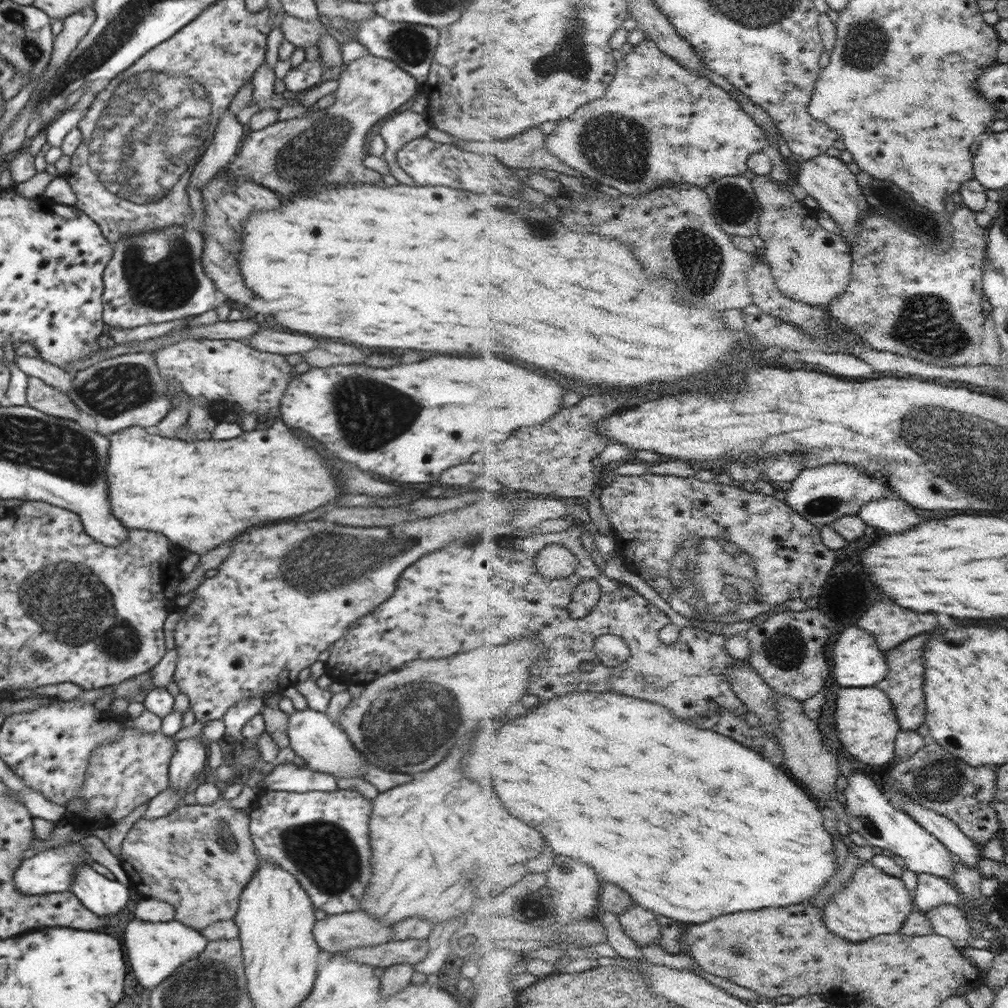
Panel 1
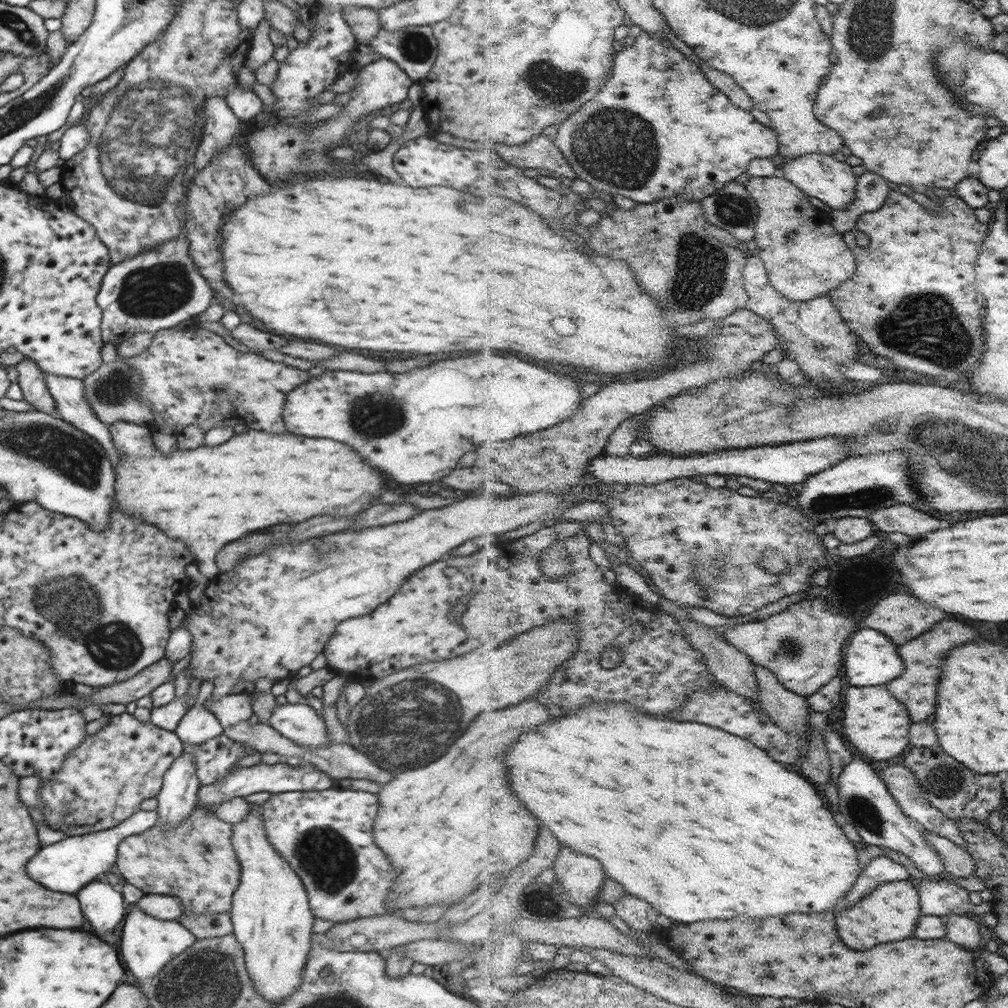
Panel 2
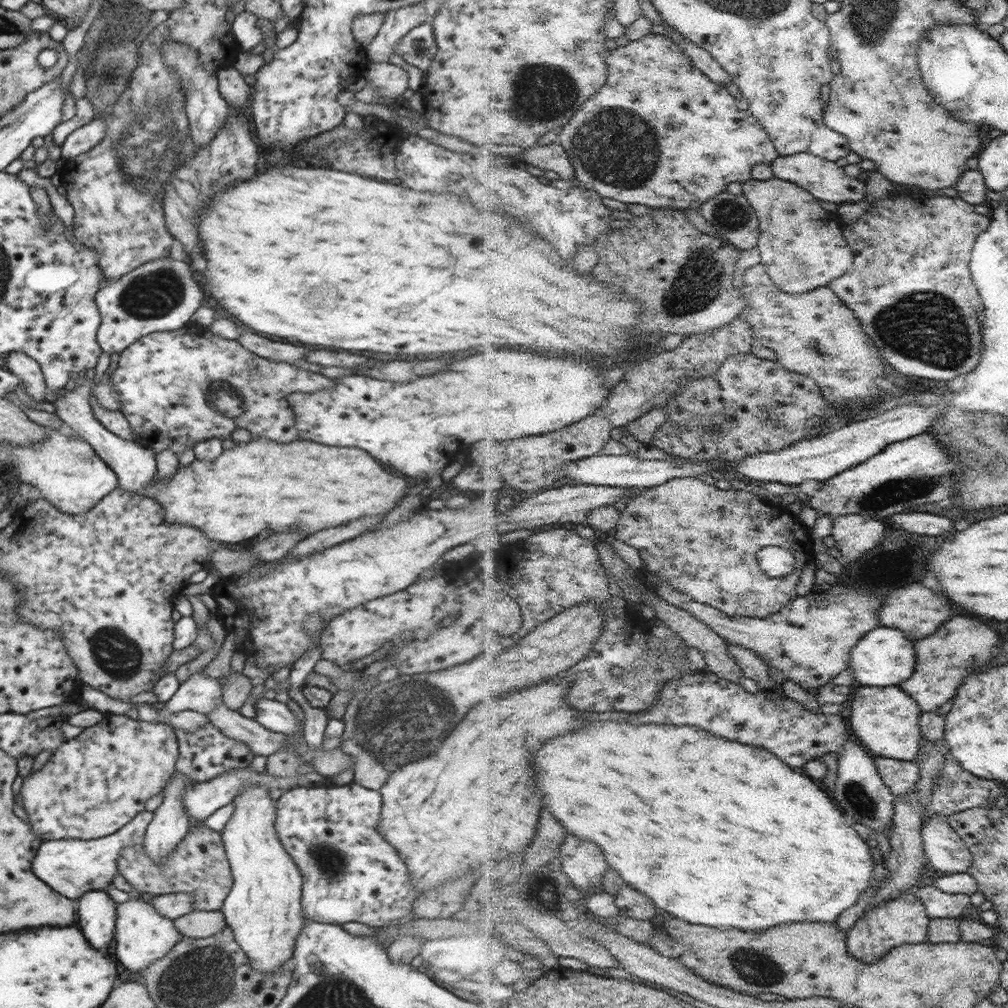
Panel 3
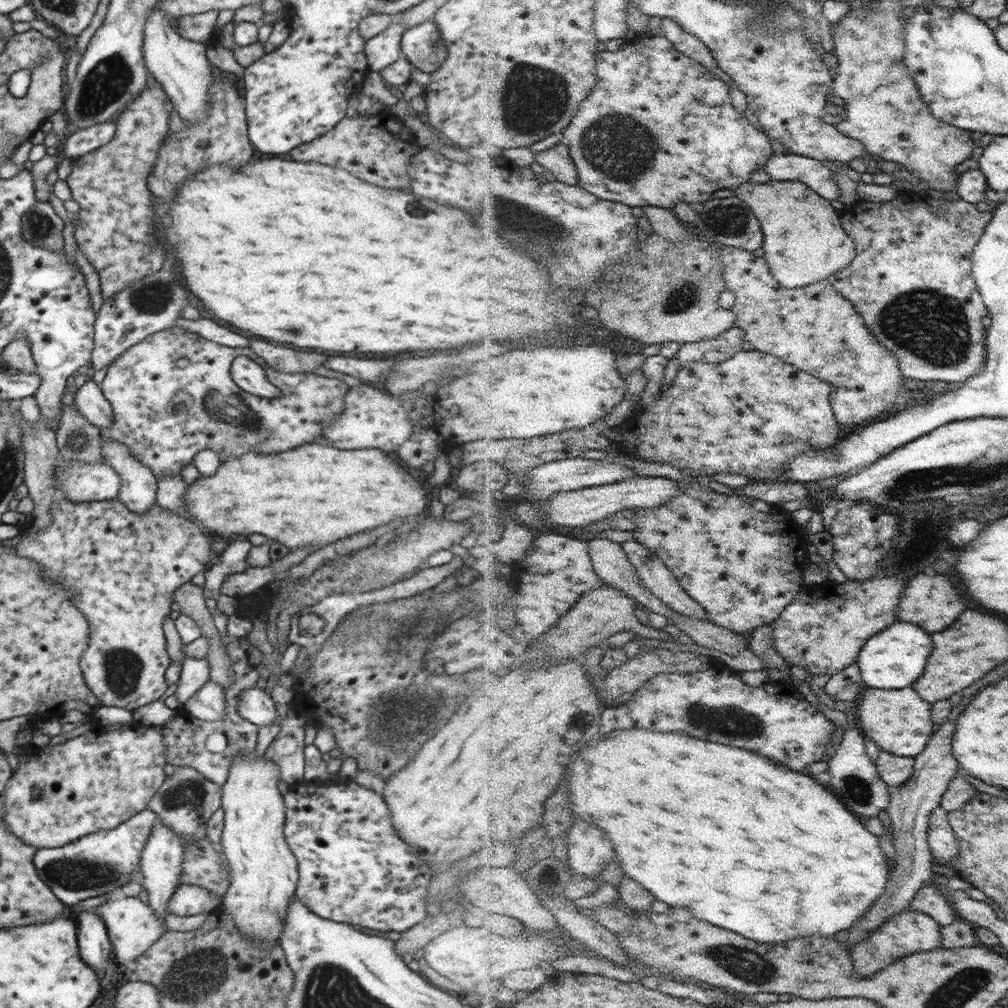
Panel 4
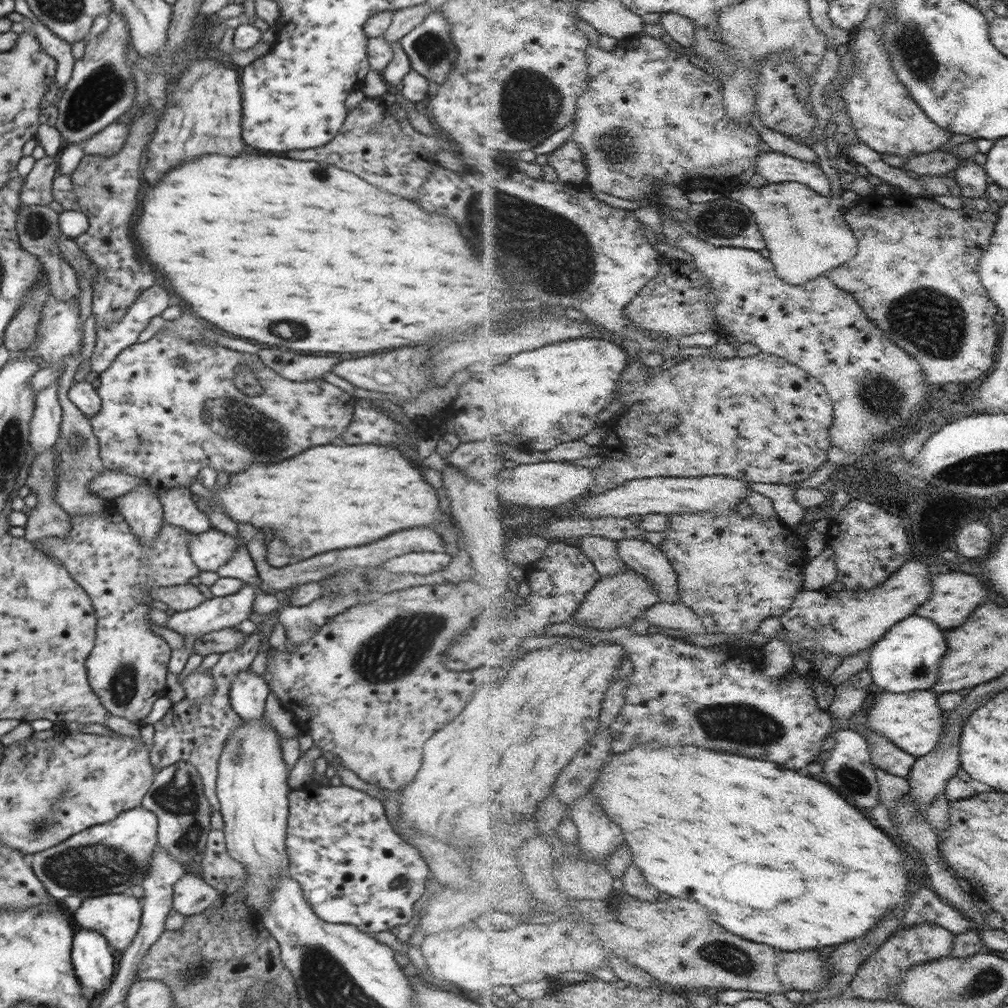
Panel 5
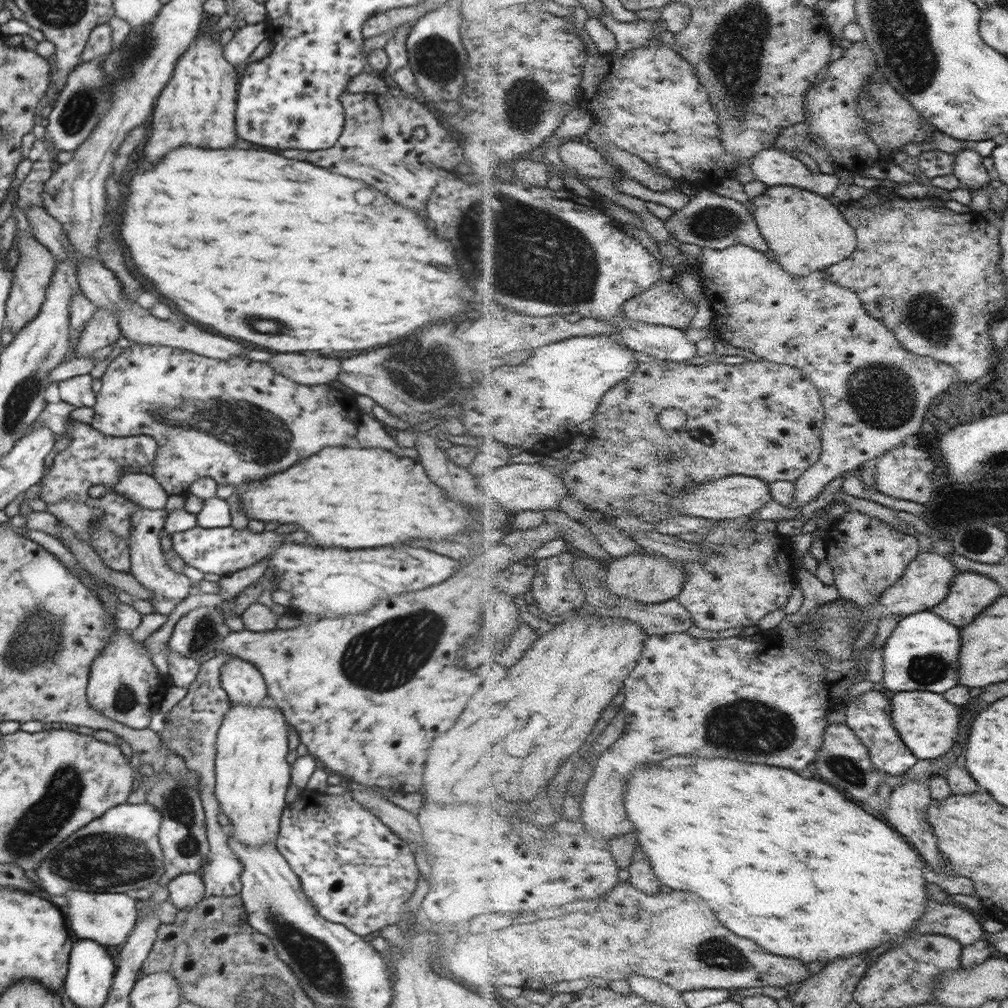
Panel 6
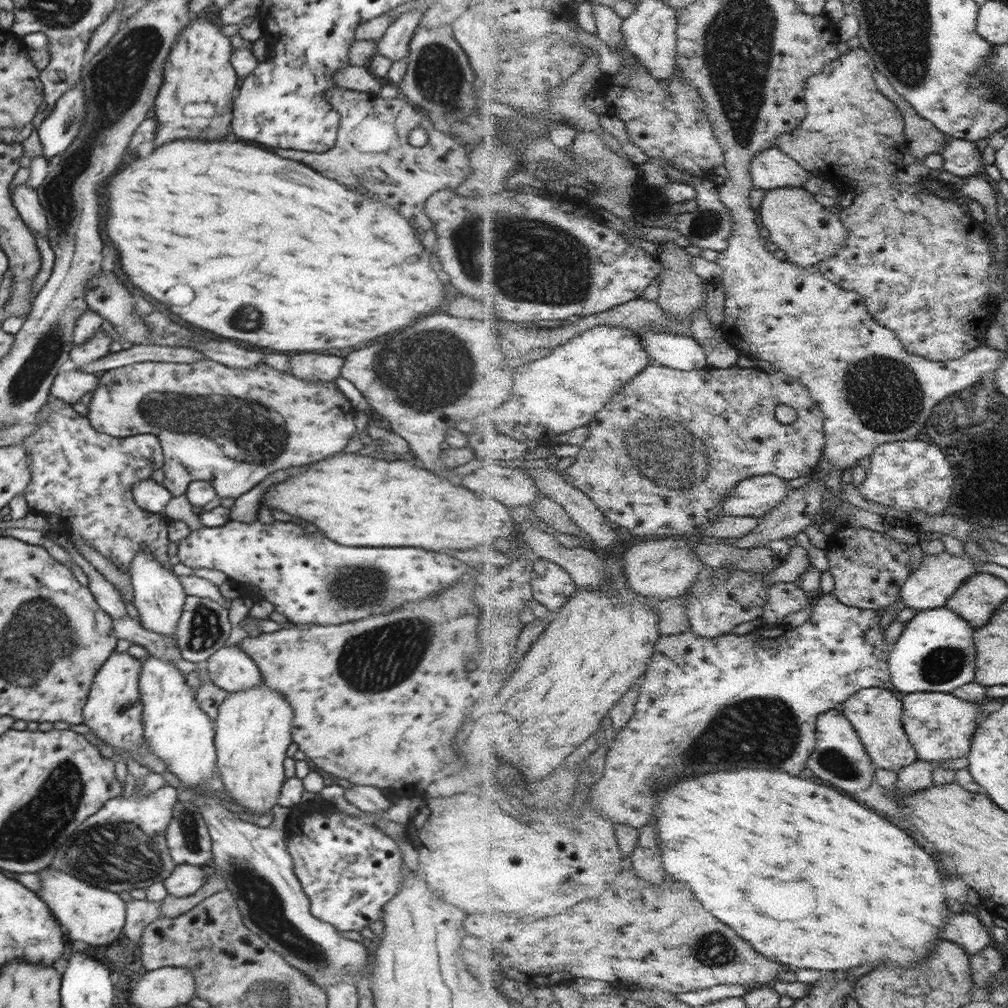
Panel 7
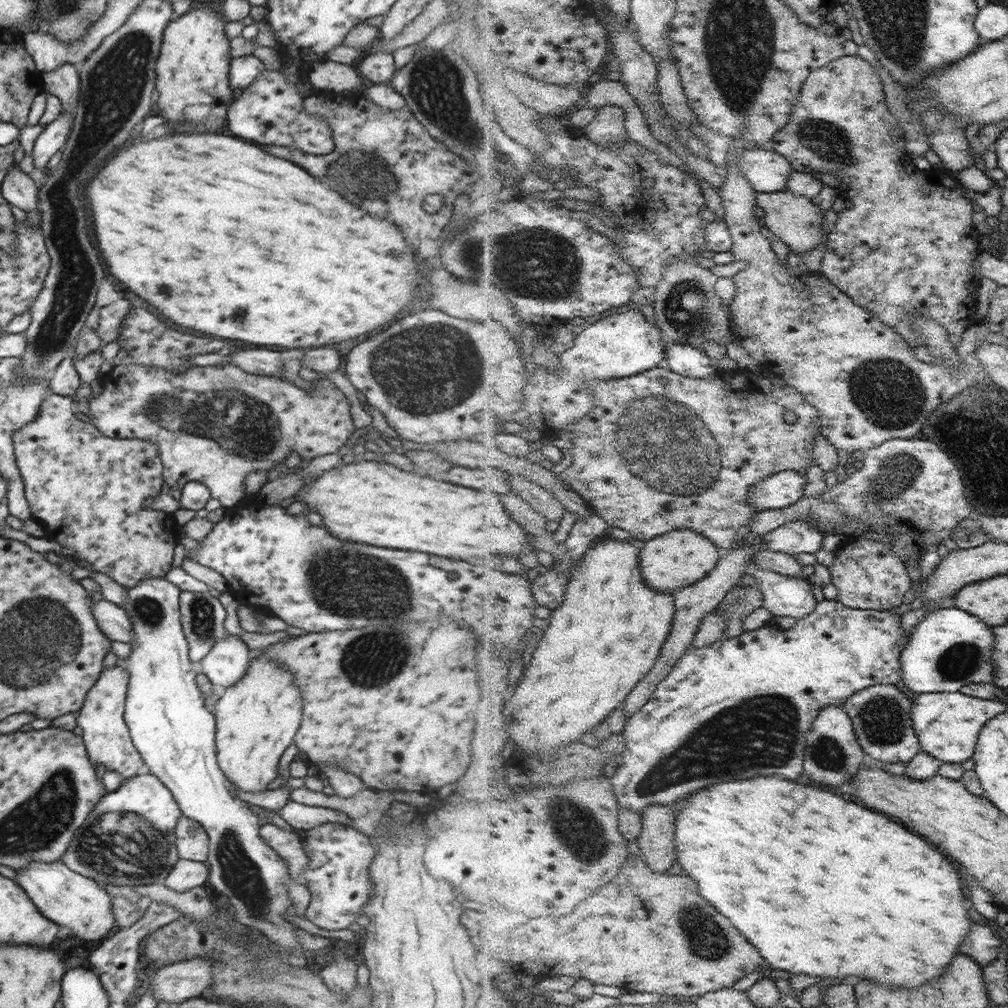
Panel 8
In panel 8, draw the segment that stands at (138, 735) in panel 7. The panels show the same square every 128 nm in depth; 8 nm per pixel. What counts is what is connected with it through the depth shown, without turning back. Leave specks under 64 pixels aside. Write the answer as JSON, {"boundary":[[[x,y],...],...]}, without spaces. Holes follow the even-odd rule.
{"boundary":[[[119,662],[114,667],[103,669],[94,686],[87,692],[76,719],[77,725],[82,728],[89,761],[95,767],[104,766],[104,770],[118,773],[122,779],[130,779],[136,775],[140,766],[144,764],[140,753],[133,745],[123,717],[128,681],[129,674]]]}

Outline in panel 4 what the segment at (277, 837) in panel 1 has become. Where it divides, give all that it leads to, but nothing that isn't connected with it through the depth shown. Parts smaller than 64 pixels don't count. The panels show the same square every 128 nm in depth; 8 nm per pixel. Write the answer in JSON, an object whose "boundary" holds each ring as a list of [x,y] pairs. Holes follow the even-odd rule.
{"boundary":[[[350,780],[350,784],[340,784],[340,802],[338,788],[330,788],[330,804],[326,792],[328,788],[324,788],[324,794],[316,796],[304,792],[302,788],[302,792],[288,792],[283,796],[286,806],[284,838],[297,858],[299,872],[296,898],[319,918],[384,932],[404,932],[426,919],[428,914],[424,898],[432,870],[406,842],[396,836],[383,796],[359,786],[354,780]]]}

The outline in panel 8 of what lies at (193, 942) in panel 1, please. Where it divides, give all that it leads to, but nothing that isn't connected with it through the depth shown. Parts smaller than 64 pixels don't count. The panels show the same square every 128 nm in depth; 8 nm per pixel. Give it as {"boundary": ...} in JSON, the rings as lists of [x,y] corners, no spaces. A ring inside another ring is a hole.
{"boundary":[[[62,861],[30,862],[15,872],[15,881],[25,890],[38,911],[56,924],[70,928],[72,936],[99,943],[116,926],[111,896],[93,878],[70,870]]]}

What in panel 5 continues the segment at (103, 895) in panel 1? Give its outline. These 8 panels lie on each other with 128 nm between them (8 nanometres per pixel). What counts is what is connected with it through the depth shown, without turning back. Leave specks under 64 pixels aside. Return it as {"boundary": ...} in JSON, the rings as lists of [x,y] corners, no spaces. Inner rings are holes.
{"boundary":[[[76,929],[72,964],[78,976],[78,982],[84,992],[101,994],[108,988],[110,977],[114,974],[114,956],[110,952],[109,942],[99,932]]]}

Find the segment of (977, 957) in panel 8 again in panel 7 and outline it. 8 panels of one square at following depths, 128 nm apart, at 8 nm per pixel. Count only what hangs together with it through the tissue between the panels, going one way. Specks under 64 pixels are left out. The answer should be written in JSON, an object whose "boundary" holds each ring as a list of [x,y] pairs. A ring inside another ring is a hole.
{"boundary":[[[956,914],[950,926],[941,932],[942,938],[958,943],[970,955],[978,954],[990,944],[991,931],[974,914]]]}

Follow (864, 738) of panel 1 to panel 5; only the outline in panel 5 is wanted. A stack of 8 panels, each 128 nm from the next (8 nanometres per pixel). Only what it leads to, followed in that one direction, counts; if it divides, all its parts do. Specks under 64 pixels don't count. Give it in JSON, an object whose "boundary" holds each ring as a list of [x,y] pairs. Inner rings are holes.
{"boundary":[[[930,689],[908,693],[884,691],[870,708],[871,725],[882,734],[888,735],[898,746],[910,751],[910,754],[917,757],[926,756],[937,748],[942,741],[943,729],[946,728],[946,714],[939,705],[937,695]]]}

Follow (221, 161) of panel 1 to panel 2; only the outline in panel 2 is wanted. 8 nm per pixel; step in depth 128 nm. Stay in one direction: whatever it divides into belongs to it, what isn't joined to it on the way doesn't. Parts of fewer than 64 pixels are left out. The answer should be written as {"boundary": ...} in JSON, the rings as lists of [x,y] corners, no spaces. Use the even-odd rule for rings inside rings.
{"boundary":[[[207,98],[200,100],[204,120],[202,139],[194,154],[196,170],[205,167],[214,155],[224,147],[231,145],[240,128],[241,120],[230,110],[225,98]]]}

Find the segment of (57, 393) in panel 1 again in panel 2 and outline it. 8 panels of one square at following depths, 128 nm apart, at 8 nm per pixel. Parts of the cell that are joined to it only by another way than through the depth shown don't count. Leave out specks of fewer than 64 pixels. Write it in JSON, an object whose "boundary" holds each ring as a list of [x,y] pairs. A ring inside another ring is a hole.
{"boundary":[[[31,359],[16,364],[17,383],[23,392],[23,399],[40,412],[55,416],[54,397],[47,387],[45,374]]]}

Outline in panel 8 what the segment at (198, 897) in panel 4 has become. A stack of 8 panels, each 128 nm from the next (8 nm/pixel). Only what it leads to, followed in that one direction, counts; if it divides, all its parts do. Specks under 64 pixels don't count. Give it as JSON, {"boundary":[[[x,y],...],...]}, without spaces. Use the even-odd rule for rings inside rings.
{"boundary":[[[178,859],[164,880],[164,884],[178,892],[194,887],[202,887],[209,878],[206,863],[186,859]]]}

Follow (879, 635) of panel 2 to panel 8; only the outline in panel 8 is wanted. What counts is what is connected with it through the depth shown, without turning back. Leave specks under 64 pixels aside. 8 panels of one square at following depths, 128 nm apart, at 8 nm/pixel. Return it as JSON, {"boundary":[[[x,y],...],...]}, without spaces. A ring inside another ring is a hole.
{"boundary":[[[948,606],[933,610],[926,615],[913,632],[909,648],[903,652],[905,680],[907,686],[917,693],[956,692],[970,683],[994,682],[994,664],[992,664],[995,638],[992,627],[975,614]]]}

